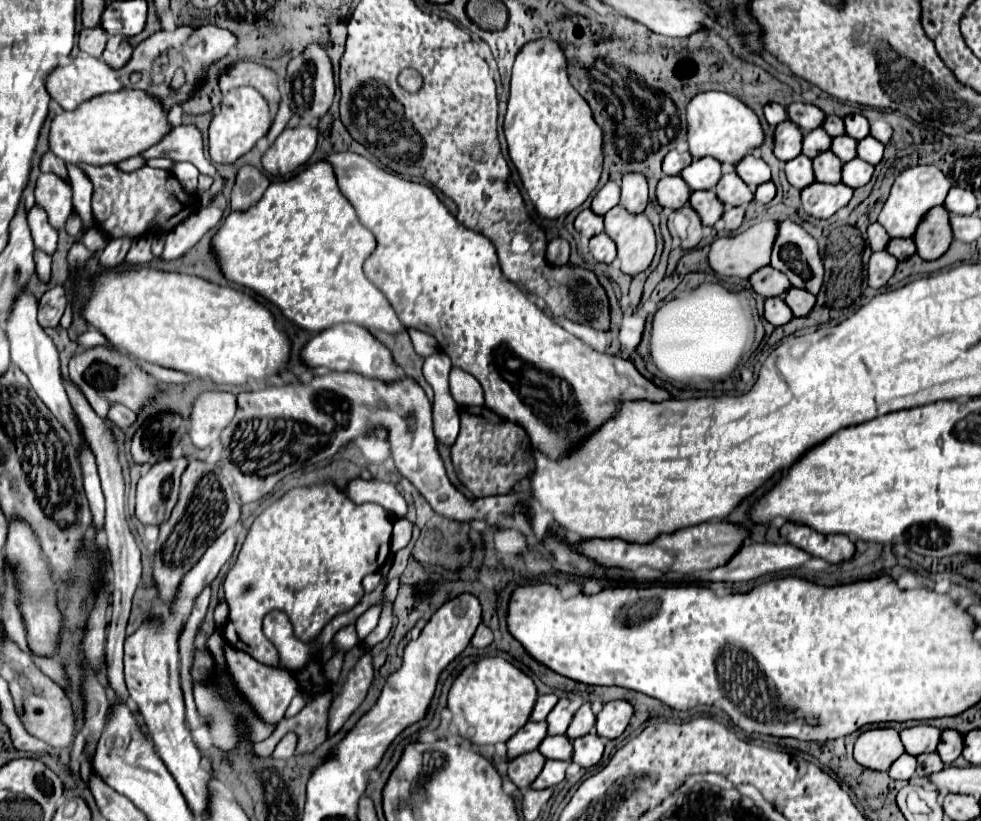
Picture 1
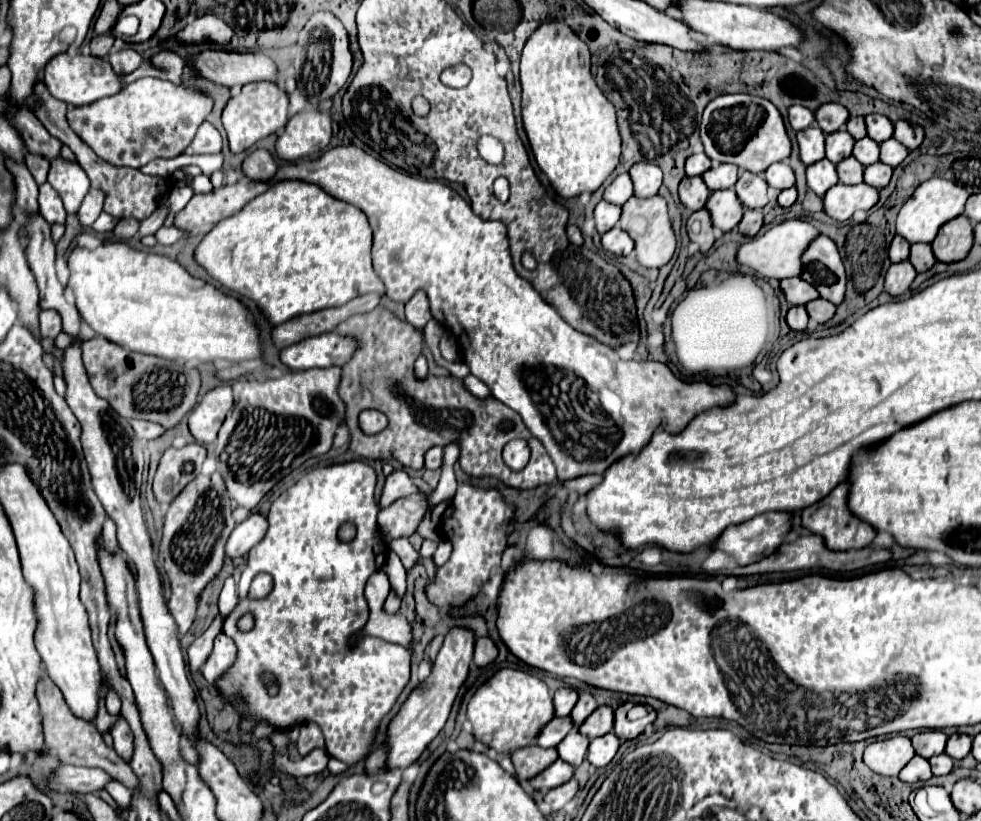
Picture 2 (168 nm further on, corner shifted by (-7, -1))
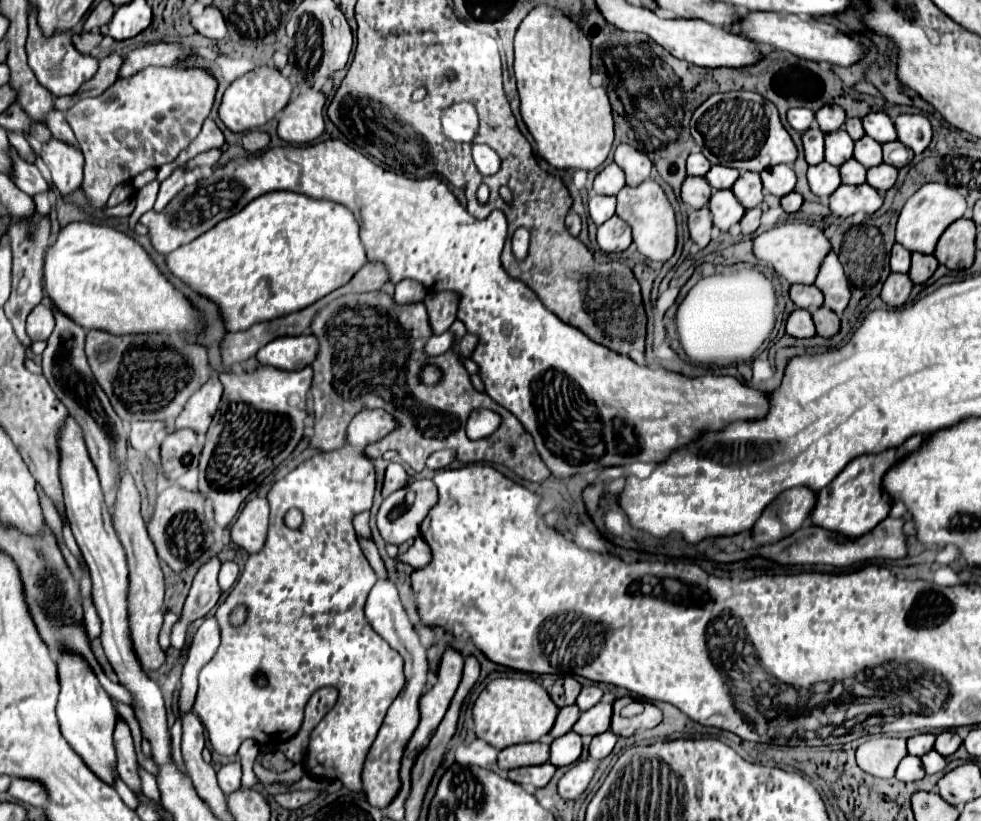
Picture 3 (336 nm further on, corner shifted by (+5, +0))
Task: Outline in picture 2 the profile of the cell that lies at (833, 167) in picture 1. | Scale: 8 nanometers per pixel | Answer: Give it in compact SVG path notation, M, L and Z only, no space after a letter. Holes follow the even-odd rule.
M846 157L846 161L836 163L838 169L838 179L844 185L858 185L862 183L862 171L864 165L858 165L858 161L854 157Z

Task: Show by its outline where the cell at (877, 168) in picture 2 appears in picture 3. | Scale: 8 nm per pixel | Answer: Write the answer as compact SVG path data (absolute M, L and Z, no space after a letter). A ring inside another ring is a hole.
M880 164L880 166L868 170L868 184L880 192L890 190L896 184L896 178L898 178L898 168L894 168L890 164Z

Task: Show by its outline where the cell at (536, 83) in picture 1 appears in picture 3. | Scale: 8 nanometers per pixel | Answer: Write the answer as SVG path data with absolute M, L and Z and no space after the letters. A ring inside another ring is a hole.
M536 6L528 12L528 16L520 22L514 38L516 60L514 74L518 80L518 92L522 98L522 120L526 122L530 134L536 140L538 154L556 168L584 168L596 170L604 164L612 142L614 142L614 118L610 112L610 100L602 86L592 86L592 46L588 36L580 30L580 26L562 10L552 6Z

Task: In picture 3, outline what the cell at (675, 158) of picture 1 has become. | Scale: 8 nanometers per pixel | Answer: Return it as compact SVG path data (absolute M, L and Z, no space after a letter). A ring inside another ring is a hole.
M698 152L688 158L686 168L690 176L706 176L706 172L710 170L710 162L706 160L706 156L702 156L702 152Z

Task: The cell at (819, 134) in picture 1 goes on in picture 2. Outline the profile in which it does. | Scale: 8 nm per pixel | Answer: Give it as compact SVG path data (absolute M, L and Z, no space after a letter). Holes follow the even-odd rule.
M844 129L826 135L826 159L832 163L842 161L852 153L852 145L854 145L854 137L850 137L850 133Z

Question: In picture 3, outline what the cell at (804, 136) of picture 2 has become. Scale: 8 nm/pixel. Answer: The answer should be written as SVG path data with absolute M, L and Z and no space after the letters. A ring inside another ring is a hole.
M814 122L810 126L810 130L802 136L804 142L804 152L806 152L806 162L808 164L820 164L824 162L824 132L818 128L818 124Z

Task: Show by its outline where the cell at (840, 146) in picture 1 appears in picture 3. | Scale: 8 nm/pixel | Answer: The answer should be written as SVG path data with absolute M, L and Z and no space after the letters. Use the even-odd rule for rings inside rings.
M870 136L860 138L856 142L856 148L854 148L854 158L866 168L880 166L882 164L882 144L872 140Z

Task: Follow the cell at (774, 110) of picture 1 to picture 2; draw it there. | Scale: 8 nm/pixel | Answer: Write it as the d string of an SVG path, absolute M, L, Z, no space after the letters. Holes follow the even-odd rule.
M792 105L788 109L788 119L790 119L790 127L794 131L802 131L808 125L814 123L814 111L810 111L810 109L802 107L802 105Z

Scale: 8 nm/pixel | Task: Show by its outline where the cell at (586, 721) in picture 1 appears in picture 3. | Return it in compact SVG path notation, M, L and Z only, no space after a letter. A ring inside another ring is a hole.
M598 702L594 708L580 714L572 730L580 736L598 736L610 728L610 716L612 702Z

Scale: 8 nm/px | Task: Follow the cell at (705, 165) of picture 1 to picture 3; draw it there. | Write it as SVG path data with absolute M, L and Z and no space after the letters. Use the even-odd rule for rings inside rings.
M712 166L710 172L706 174L708 184L712 186L712 190L726 190L732 188L734 182L738 180L740 172L734 168L726 168L726 166Z

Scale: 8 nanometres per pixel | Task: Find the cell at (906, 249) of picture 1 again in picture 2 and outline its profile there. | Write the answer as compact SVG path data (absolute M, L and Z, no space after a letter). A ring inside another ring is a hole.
M912 243L910 245L910 257L908 257L908 261L914 265L914 269L918 273L928 271L936 263L936 259L932 255L932 249L926 243Z

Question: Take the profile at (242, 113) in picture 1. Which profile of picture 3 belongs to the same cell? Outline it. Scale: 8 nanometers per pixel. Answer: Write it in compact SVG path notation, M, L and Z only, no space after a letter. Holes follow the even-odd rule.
M258 66L252 72L240 76L234 80L228 90L224 92L222 104L220 104L220 118L232 132L248 132L254 128L264 126L268 120L272 120L290 100L292 84L286 76L280 74L274 66Z

